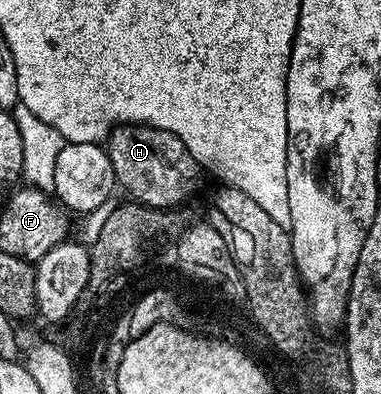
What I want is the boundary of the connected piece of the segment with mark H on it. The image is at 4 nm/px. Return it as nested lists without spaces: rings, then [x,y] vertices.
[[[124,123],[114,128],[109,139],[104,143],[106,156],[110,158],[110,164],[114,170],[114,182],[119,188],[127,191],[131,200],[137,201],[146,207],[167,209],[182,203],[198,187],[198,174],[200,168],[198,162],[188,153],[184,141],[168,131],[161,131],[155,127],[143,127],[136,123]]]

